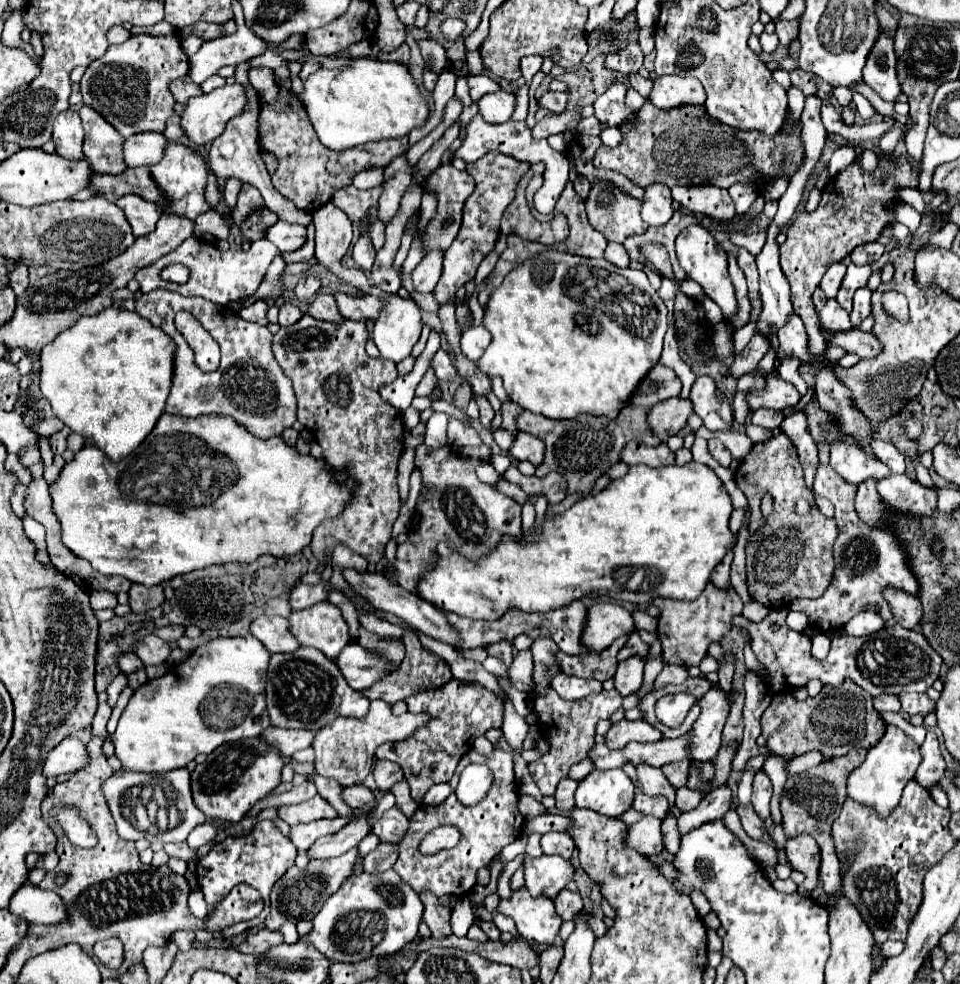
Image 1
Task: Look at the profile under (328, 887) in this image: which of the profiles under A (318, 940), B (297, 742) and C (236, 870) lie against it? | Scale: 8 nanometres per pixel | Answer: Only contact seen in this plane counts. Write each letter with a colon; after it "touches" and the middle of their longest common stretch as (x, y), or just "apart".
A: touches (329, 896)
B: apart
C: touches (270, 893)

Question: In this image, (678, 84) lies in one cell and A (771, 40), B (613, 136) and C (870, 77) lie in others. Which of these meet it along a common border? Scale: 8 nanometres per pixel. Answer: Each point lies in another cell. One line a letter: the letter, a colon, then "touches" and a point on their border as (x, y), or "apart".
A: apart
B: apart
C: apart

